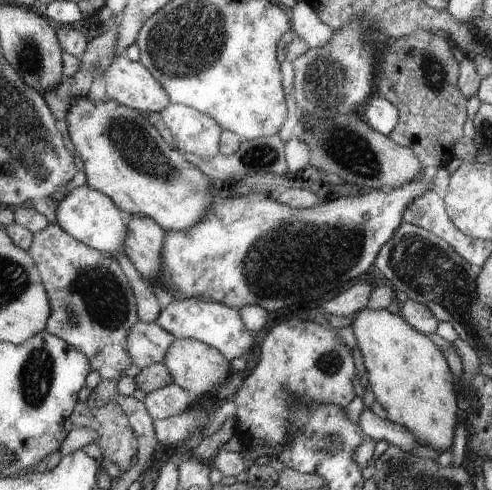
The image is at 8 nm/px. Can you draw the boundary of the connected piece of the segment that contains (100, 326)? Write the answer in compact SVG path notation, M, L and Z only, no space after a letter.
M57 222L50 223L44 230L34 233L28 251L36 260L49 302L54 302L54 318L49 318L45 330L84 352L102 381L118 382L123 376L122 372L133 364L126 344L129 341L129 330L139 321L135 292L118 261L106 251L96 250L75 239Z

